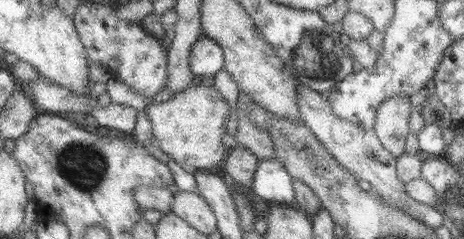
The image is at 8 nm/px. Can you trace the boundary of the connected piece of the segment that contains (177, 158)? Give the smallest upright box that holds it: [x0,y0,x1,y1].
[146,86,230,171]

